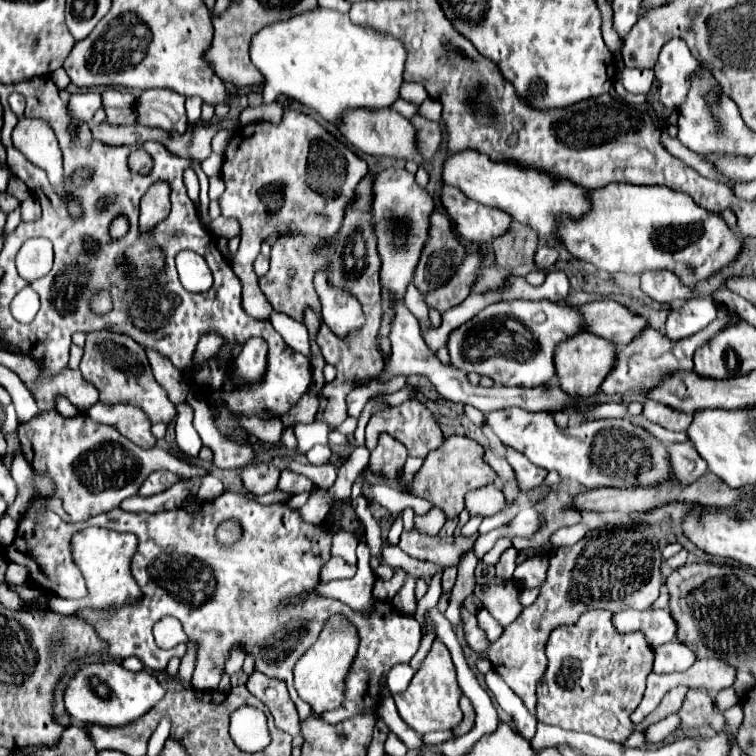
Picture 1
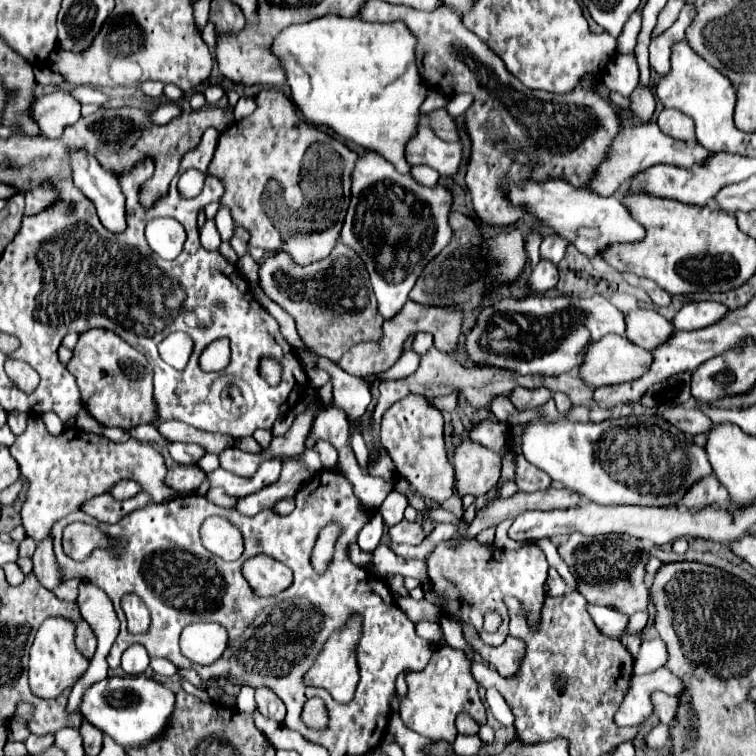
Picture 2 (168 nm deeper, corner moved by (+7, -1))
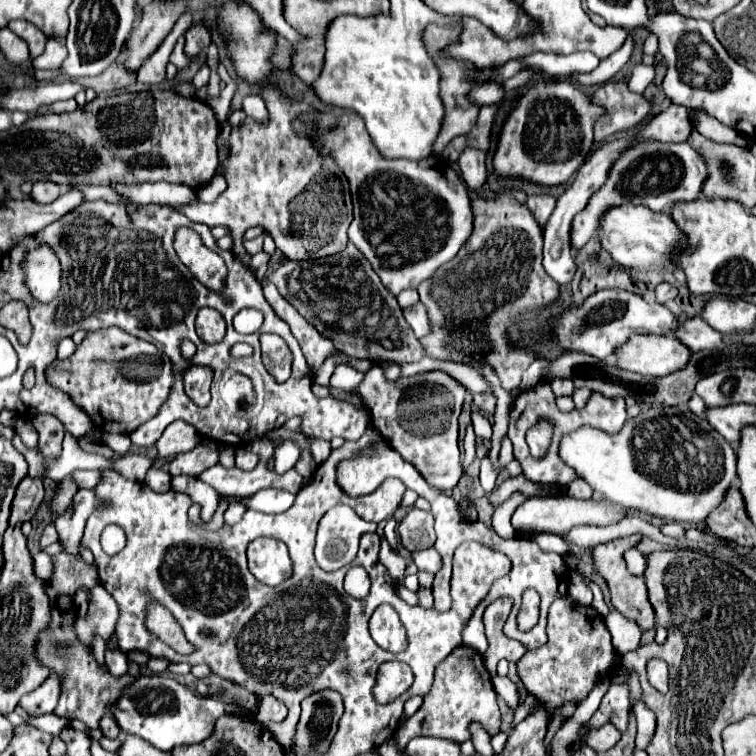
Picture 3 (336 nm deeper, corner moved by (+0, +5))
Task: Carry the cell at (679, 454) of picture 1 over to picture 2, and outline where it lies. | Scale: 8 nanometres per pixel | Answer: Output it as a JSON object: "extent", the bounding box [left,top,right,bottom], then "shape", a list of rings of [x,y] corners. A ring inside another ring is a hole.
{"extent":[682,475,734,511],"shape":[[[708,475],[708,477],[702,477],[698,479],[682,497],[682,503],[690,509],[696,509],[696,507],[704,507],[704,505],[710,505],[710,503],[716,503],[720,507],[728,507],[730,511],[734,509],[728,501],[728,491],[722,487],[722,483],[714,477],[714,475]]]}

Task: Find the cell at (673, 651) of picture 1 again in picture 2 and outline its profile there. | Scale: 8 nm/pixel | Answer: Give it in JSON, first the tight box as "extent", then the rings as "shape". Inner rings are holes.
{"extent":[634,637,668,675],"shape":[[[650,637],[644,639],[644,643],[640,645],[640,653],[636,657],[636,667],[634,673],[636,675],[644,675],[644,673],[652,673],[660,667],[664,667],[668,661],[668,651],[662,643],[660,637]]]}

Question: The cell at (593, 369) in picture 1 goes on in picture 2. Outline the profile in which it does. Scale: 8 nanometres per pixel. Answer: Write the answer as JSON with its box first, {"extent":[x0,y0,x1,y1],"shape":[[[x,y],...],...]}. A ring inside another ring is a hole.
{"extent":[580,335,652,389],"shape":[[[606,335],[588,347],[588,351],[584,355],[584,363],[580,365],[580,377],[592,389],[604,387],[604,385],[616,385],[616,383],[638,379],[640,375],[644,375],[644,371],[648,371],[650,363],[652,363],[650,351],[636,347],[626,337]]]}

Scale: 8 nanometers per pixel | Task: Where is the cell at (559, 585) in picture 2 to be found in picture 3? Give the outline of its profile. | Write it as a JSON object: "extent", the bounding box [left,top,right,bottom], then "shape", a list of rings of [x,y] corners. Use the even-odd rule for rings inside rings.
{"extent":[585,578,610,617],"shape":[[[585,578],[585,582],[590,586],[593,592],[593,602],[591,606],[594,606],[593,608],[595,608],[599,615],[606,617],[609,614],[610,610],[604,601],[604,595],[600,587],[592,582],[589,578]]]}

